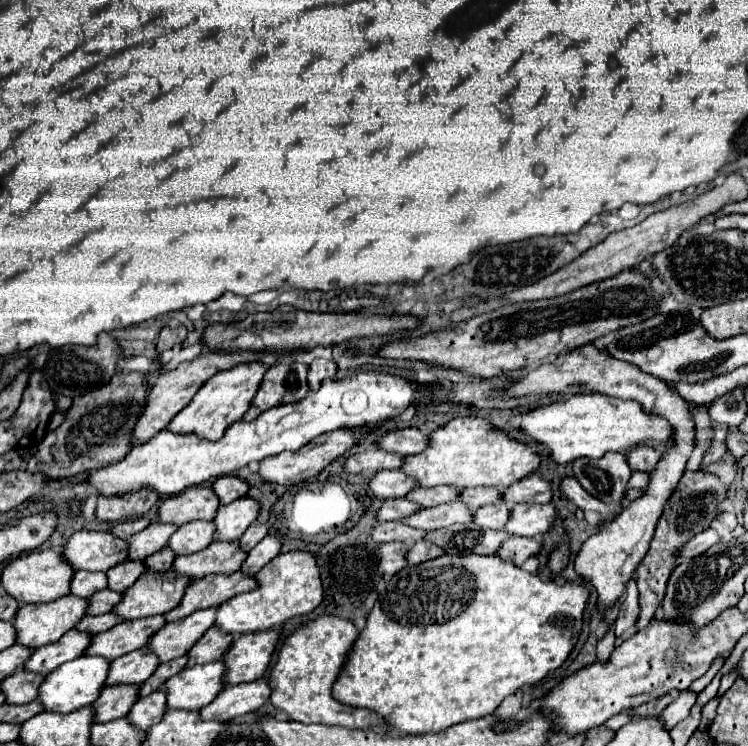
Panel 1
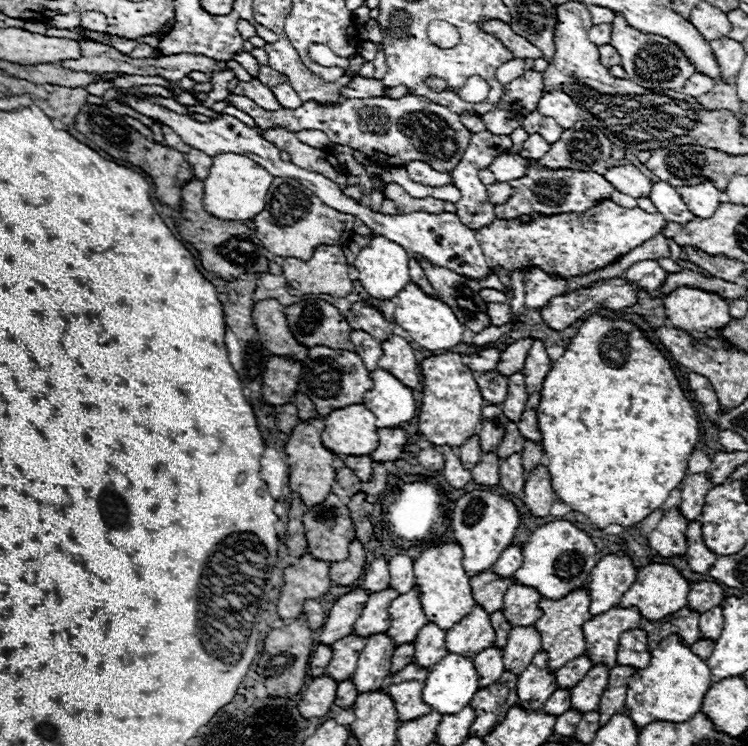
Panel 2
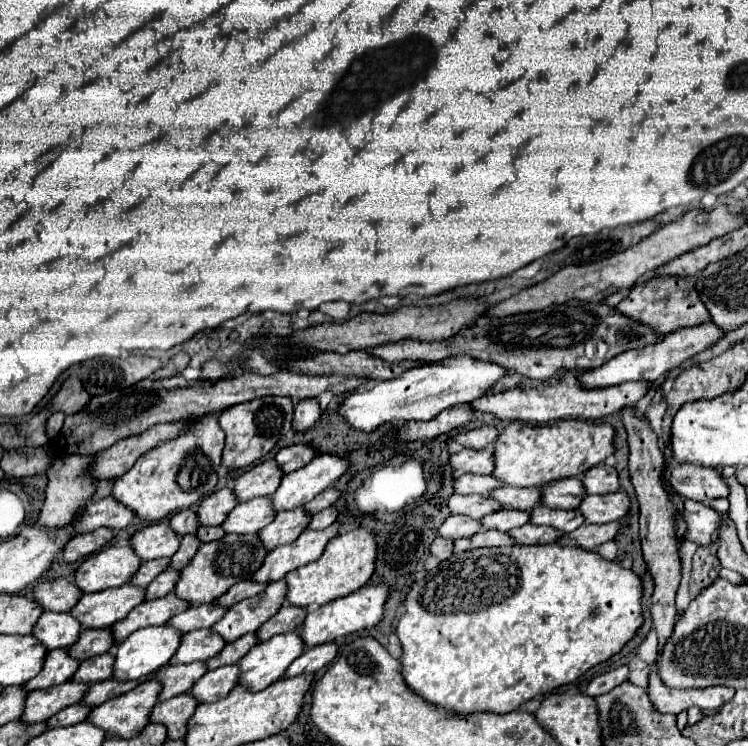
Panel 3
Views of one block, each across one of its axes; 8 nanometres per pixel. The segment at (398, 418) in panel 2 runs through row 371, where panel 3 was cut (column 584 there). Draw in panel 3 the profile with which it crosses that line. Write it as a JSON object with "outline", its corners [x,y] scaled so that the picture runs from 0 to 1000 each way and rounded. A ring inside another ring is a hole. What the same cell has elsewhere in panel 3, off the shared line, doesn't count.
{"outline":[[[944,429],[939,434],[930,437],[920,437],[920,440],[909,440],[901,442],[896,448],[890,448],[882,458],[866,461],[861,466],[850,466],[850,469],[837,469],[834,475],[826,475],[824,480],[818,480],[818,485],[810,485],[802,493],[794,493],[791,499],[783,499],[778,504],[773,504],[773,509],[786,517],[786,520],[797,520],[797,517],[824,517],[840,509],[864,509],[864,512],[877,512],[880,507],[885,507],[898,491],[909,491],[912,485],[949,469],[952,464],[957,464],[965,453],[971,450],[971,445],[957,437],[952,429]]]}

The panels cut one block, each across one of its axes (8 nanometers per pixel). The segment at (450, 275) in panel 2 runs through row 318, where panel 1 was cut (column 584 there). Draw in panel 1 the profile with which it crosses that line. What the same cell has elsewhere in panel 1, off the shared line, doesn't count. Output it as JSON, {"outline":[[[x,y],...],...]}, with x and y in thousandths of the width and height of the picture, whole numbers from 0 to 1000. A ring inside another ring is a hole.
{"outline":[[[813,606],[802,617],[773,614],[767,619],[767,638],[778,654],[810,676],[832,678],[842,635],[837,611],[826,606]]]}

